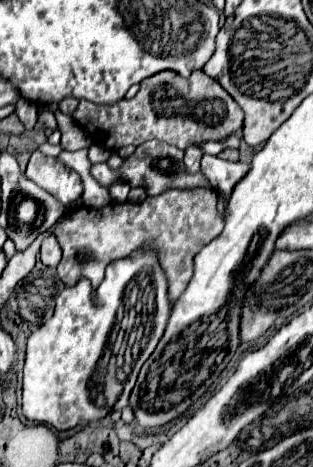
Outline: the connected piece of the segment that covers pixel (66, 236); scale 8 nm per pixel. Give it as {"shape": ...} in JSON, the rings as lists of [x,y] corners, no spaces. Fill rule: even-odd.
{"shape":[[[167,190],[139,204],[111,202],[103,208],[79,206],[73,214],[59,218],[53,228],[53,236],[63,250],[57,276],[65,286],[75,286],[81,278],[87,278],[95,290],[103,280],[107,264],[129,258],[135,250],[155,248],[167,276],[167,298],[173,304],[193,276],[193,258],[223,232],[223,226],[225,218],[217,212],[217,196],[213,190]]]}

